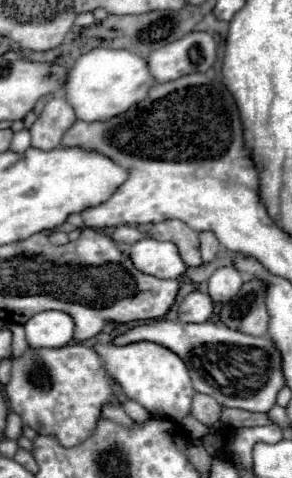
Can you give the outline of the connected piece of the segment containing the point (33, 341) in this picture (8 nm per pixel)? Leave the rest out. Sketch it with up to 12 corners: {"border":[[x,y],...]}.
{"border":[[41,312],[23,324],[29,348],[73,340],[73,318]]}

